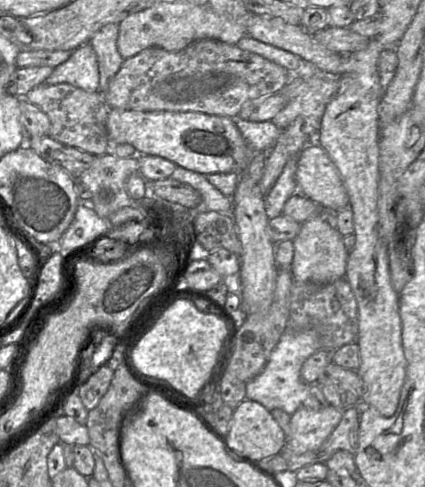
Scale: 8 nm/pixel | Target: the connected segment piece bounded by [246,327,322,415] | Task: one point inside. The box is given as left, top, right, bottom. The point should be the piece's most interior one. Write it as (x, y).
(279, 385)

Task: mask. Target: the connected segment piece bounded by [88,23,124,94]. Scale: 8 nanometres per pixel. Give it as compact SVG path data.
M109 23L100 28L89 40L93 47L99 67L99 92L108 90L111 80L115 77L124 59L117 49L119 24Z

